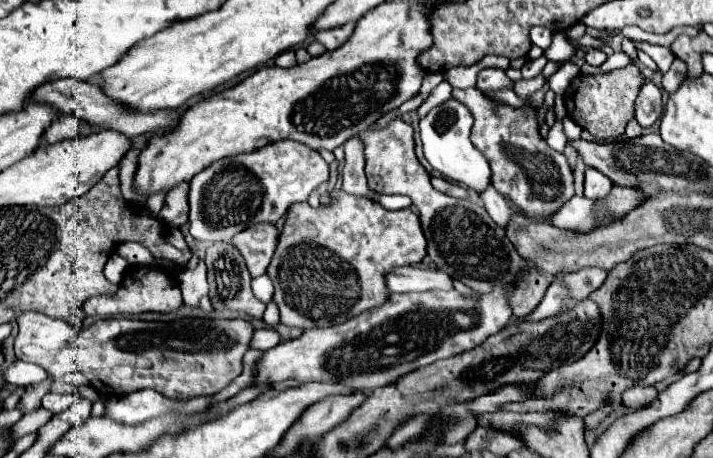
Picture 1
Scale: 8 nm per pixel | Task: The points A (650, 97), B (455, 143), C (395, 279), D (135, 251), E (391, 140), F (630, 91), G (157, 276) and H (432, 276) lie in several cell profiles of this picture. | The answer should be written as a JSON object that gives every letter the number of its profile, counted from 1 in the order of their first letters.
{"A":1,"B":2,"C":3,"D":4,"E":5,"F":6,"G":7,"H":3}

